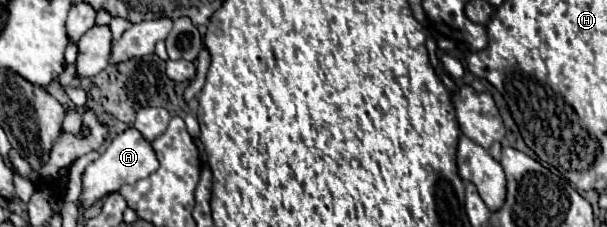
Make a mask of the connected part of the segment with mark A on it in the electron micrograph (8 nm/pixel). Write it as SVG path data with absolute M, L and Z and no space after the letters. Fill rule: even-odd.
M130 127L122 135L118 135L94 163L90 163L84 169L82 191L80 191L80 207L90 209L96 201L106 197L108 193L118 191L124 183L136 183L138 179L148 177L156 169L158 169L158 161L156 161L156 155L154 155L150 143L144 141L142 135L134 127Z

